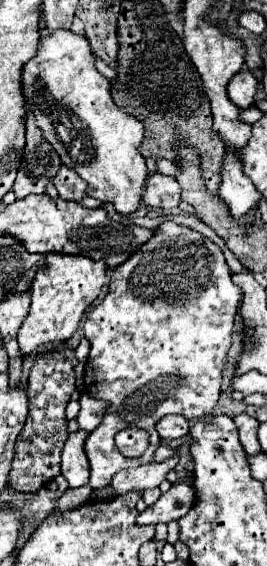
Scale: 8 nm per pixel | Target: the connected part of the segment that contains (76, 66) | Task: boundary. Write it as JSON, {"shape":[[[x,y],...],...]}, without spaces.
{"shape":[[[40,28],[38,52],[22,68],[22,92],[26,102],[38,94],[42,82],[46,82],[44,96],[50,96],[54,102],[36,104],[34,118],[44,138],[58,152],[62,164],[88,182],[88,196],[114,204],[120,214],[138,210],[148,176],[144,156],[138,150],[144,128],[114,104],[110,80],[96,70],[88,40],[70,30],[48,32],[48,28]]]}

